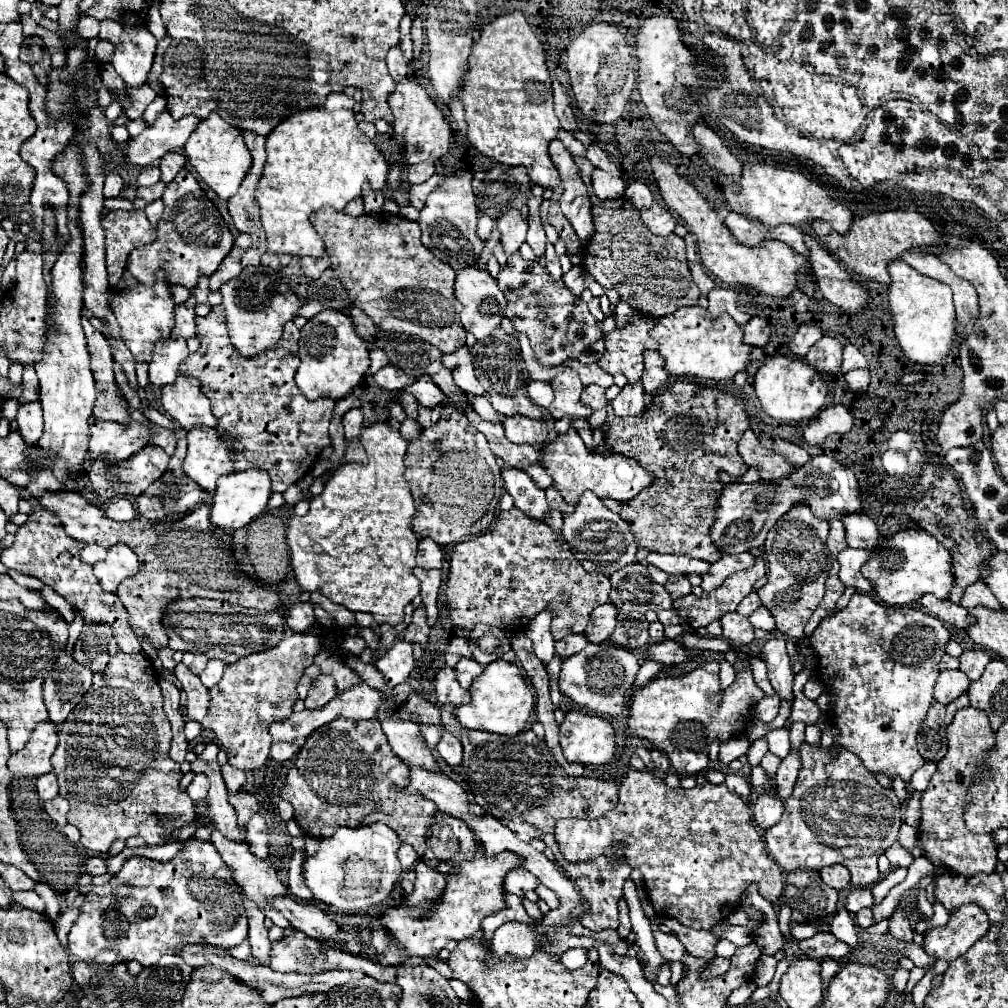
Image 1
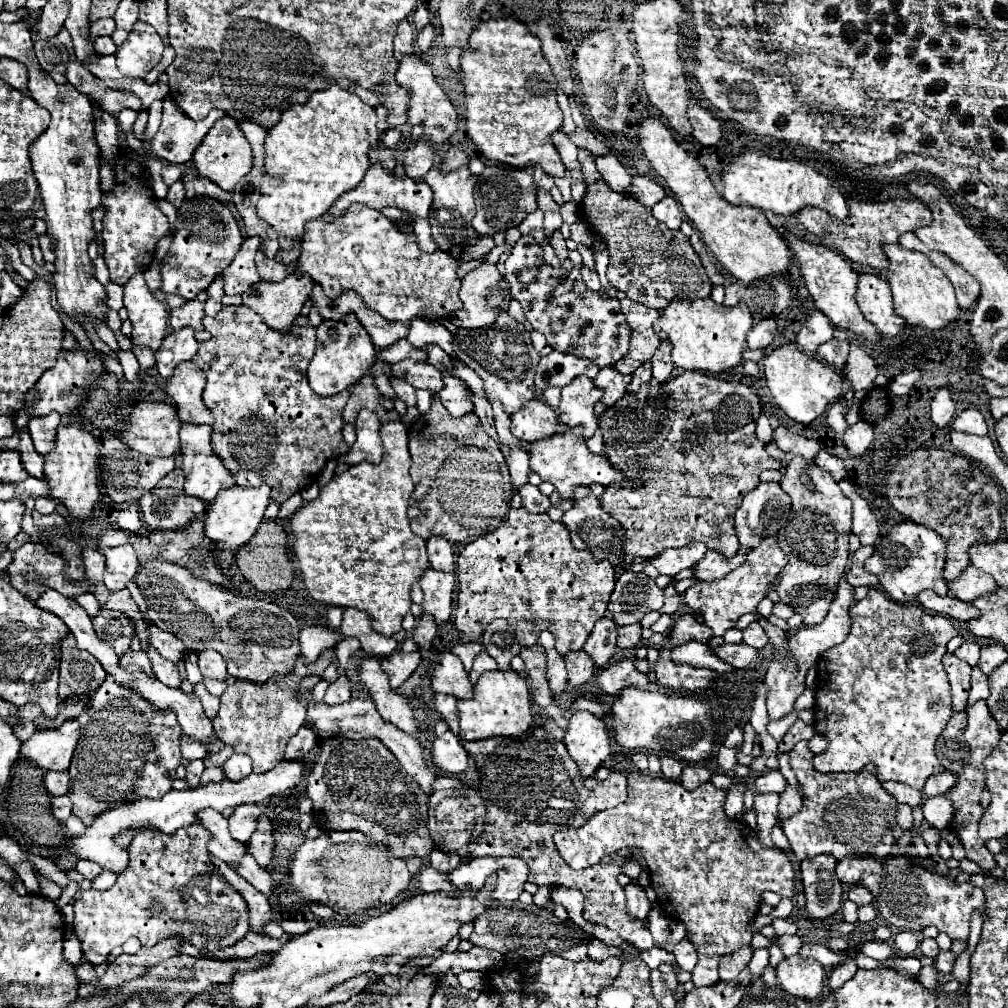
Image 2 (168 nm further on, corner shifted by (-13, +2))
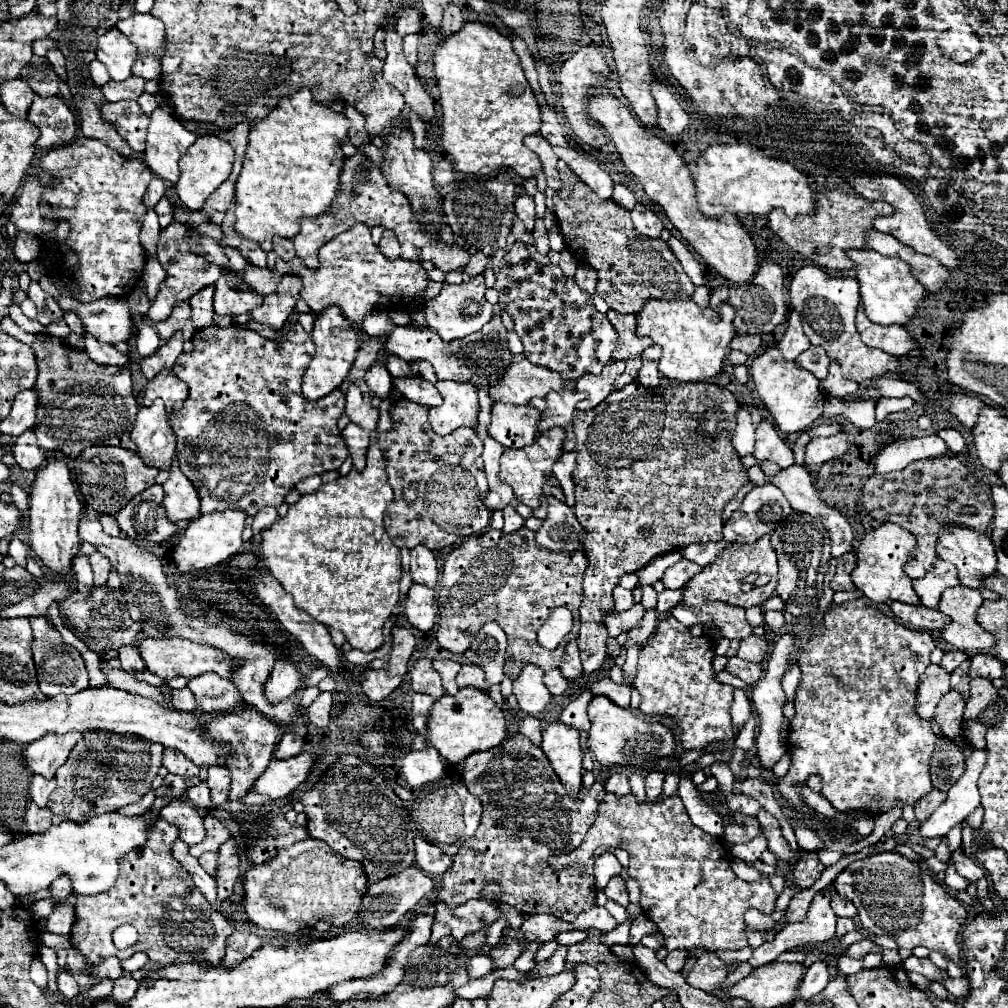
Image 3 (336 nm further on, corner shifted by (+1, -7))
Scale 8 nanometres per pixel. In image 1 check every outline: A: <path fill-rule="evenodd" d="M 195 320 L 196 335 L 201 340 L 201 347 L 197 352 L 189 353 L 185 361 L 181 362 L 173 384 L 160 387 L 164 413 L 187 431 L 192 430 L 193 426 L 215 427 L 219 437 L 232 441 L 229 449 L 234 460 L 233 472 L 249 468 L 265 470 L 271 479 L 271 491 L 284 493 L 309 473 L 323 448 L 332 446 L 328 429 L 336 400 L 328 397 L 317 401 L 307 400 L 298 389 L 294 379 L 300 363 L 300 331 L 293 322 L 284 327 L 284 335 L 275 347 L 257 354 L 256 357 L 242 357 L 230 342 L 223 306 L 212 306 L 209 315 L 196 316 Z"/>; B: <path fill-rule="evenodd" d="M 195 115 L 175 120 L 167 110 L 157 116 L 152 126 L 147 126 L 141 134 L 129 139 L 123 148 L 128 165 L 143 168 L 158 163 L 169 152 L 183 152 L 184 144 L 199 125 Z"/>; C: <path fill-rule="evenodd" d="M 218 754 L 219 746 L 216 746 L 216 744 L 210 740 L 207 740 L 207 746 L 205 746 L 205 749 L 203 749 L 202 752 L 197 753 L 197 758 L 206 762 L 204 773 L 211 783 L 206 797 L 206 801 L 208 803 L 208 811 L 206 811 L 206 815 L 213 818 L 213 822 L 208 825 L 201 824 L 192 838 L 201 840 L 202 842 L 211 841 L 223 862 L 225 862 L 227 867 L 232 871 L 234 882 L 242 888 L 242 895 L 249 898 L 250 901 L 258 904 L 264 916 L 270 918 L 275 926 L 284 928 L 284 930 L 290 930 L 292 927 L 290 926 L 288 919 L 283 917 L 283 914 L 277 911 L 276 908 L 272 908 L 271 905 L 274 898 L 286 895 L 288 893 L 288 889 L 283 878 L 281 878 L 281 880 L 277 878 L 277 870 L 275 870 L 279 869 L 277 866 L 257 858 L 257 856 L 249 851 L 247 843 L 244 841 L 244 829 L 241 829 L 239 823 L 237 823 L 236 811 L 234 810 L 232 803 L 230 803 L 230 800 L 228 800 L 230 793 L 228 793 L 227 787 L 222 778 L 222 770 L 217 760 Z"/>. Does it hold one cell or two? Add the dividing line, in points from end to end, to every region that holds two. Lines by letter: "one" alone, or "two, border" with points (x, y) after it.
A: two, border (180, 371), (198, 381), (200, 391), (209, 400), (210, 410), (216, 420), (215, 426)
B: one
C: two, border (209, 840), (208, 835), (214, 829), (218, 829), (233, 840), (243, 841)

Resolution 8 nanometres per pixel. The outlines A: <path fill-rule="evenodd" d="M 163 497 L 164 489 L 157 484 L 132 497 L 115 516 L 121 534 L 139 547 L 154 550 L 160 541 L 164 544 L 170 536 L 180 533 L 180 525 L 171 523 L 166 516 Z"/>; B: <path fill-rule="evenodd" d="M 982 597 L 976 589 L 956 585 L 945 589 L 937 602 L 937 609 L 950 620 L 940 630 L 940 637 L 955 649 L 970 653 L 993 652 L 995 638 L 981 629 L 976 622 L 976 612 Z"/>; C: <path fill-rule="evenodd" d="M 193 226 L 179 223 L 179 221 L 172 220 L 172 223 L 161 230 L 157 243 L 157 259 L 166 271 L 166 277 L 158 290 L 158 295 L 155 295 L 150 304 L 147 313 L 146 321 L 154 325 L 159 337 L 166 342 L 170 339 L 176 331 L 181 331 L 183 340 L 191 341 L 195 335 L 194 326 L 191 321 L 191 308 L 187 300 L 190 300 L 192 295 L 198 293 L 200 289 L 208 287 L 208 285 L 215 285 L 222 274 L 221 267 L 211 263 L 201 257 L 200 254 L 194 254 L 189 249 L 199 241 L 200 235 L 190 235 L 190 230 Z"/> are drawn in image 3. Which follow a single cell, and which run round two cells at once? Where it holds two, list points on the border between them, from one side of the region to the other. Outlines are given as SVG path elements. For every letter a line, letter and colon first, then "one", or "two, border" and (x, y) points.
A: one
B: one
C: two, border (186, 301), (178, 301), (163, 320), (153, 324)

